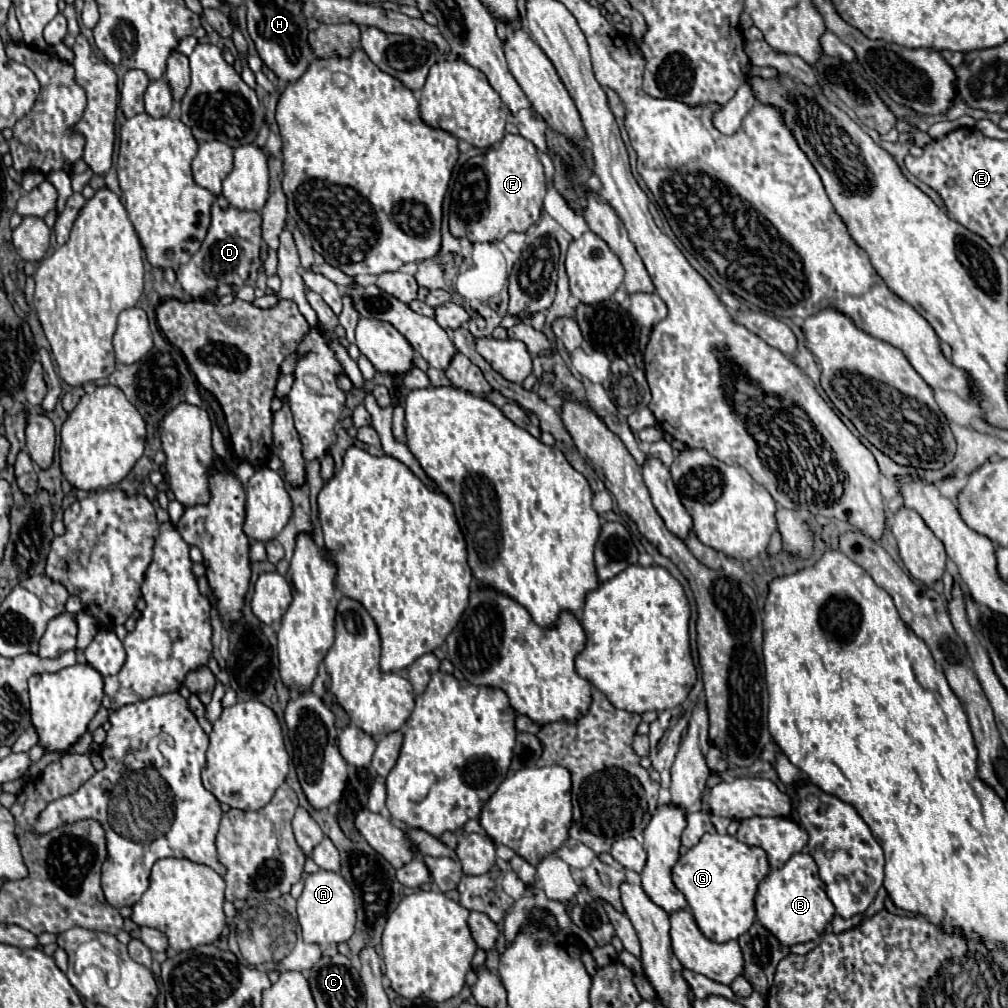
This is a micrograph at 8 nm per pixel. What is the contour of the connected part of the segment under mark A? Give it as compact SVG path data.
M319 870L309 874L303 882L303 892L297 898L297 918L303 930L305 942L315 942L319 946L347 942L355 928L355 896L343 876L329 870Z

